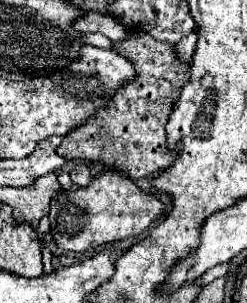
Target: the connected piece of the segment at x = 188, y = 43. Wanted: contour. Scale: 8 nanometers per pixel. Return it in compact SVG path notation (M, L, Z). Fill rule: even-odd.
M189 34L181 42L175 44L175 52L179 54L181 62L189 62L191 60L193 50L195 50L195 42L197 42L197 34Z

